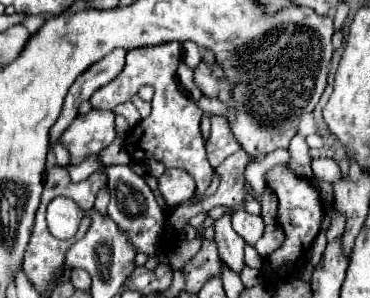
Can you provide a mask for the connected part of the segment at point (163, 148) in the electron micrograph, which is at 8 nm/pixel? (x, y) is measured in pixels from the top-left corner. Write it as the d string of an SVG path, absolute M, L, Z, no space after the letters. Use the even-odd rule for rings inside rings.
M172 41L172 43L162 43L154 47L138 47L130 49L126 55L126 65L122 73L110 81L108 85L100 87L92 97L92 107L101 110L113 110L118 104L130 101L144 85L154 87L154 99L152 99L152 115L148 119L142 119L139 128L135 126L126 140L126 151L132 157L132 161L138 161L138 151L144 159L154 159L160 161L164 167L182 167L196 179L196 195L188 203L198 203L202 195L206 193L214 169L210 167L206 159L206 149L204 149L204 139L200 133L200 117L202 111L200 107L188 99L176 83L176 67L178 59L182 55L182 45ZM136 137L140 137L137 141Z

